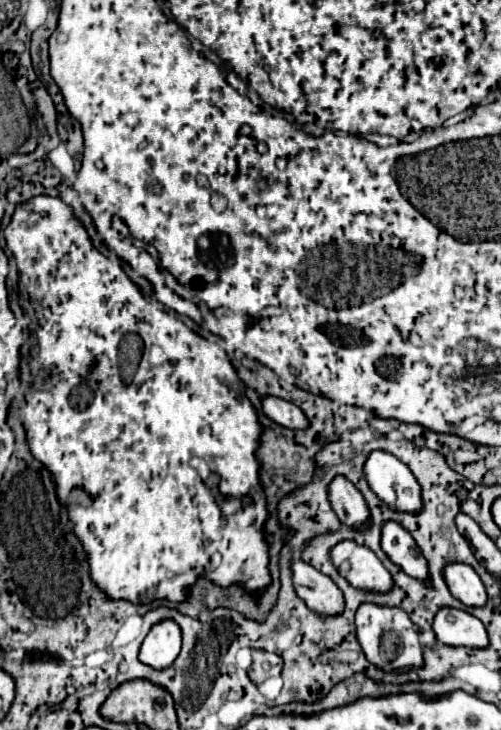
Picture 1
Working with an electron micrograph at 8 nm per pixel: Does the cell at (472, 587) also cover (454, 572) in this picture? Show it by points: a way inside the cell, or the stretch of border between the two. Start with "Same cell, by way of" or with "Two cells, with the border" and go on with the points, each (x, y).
Same cell, by way of (466, 586)

